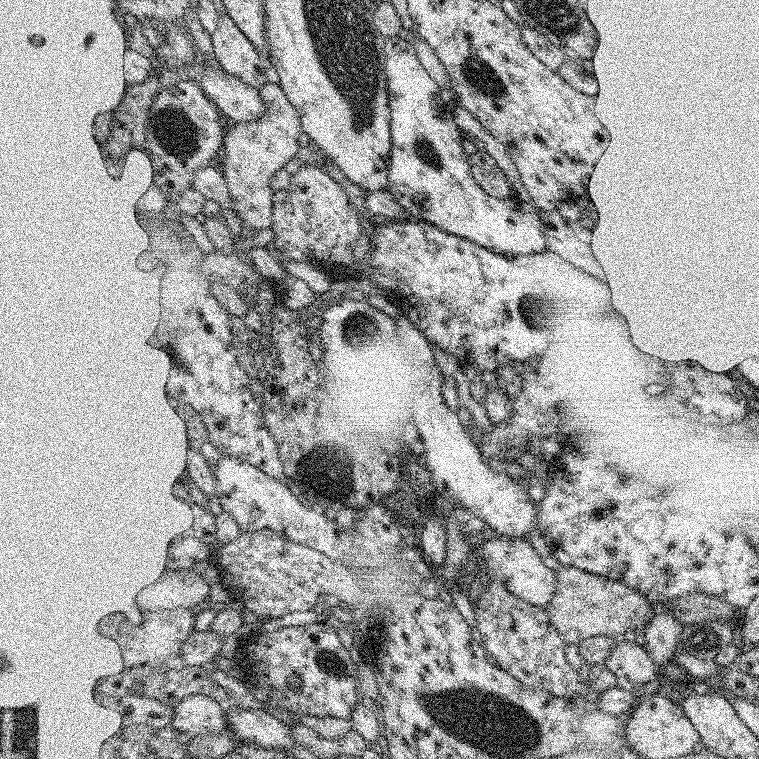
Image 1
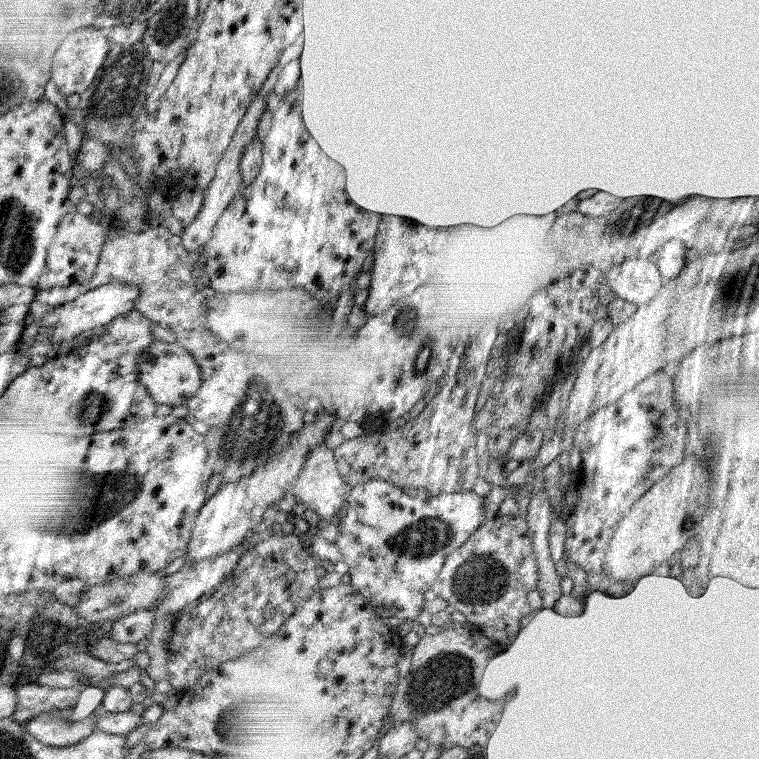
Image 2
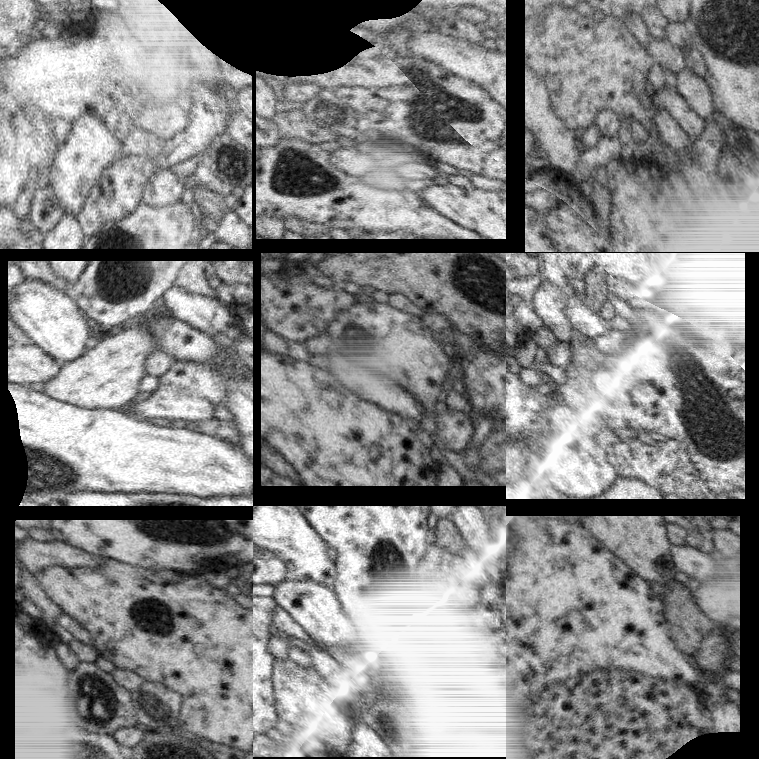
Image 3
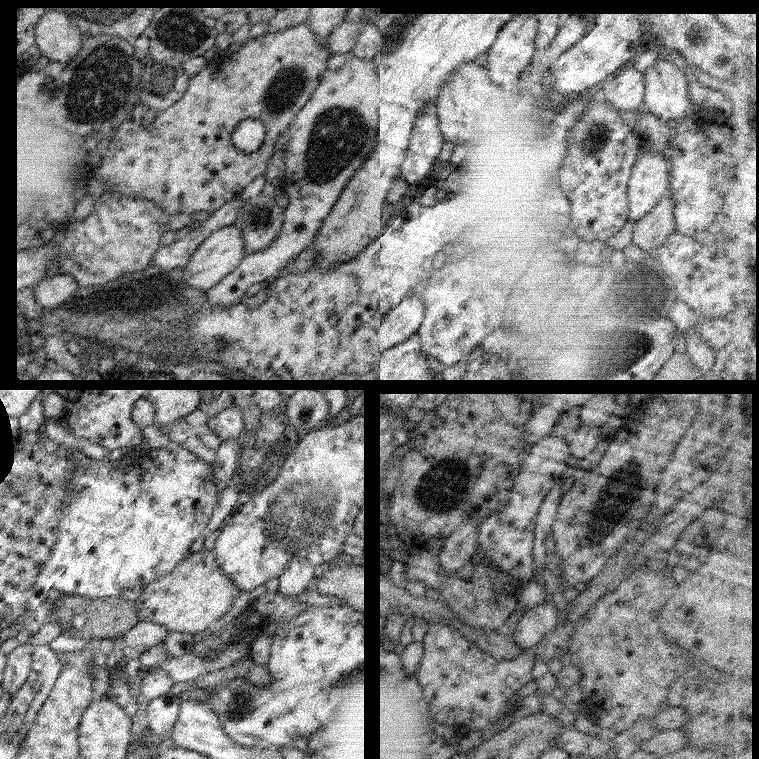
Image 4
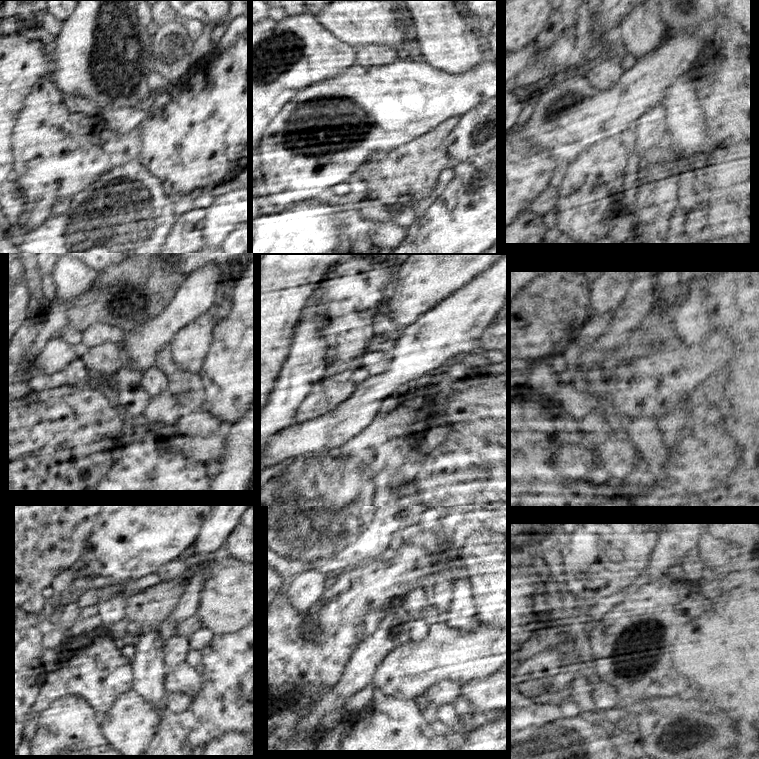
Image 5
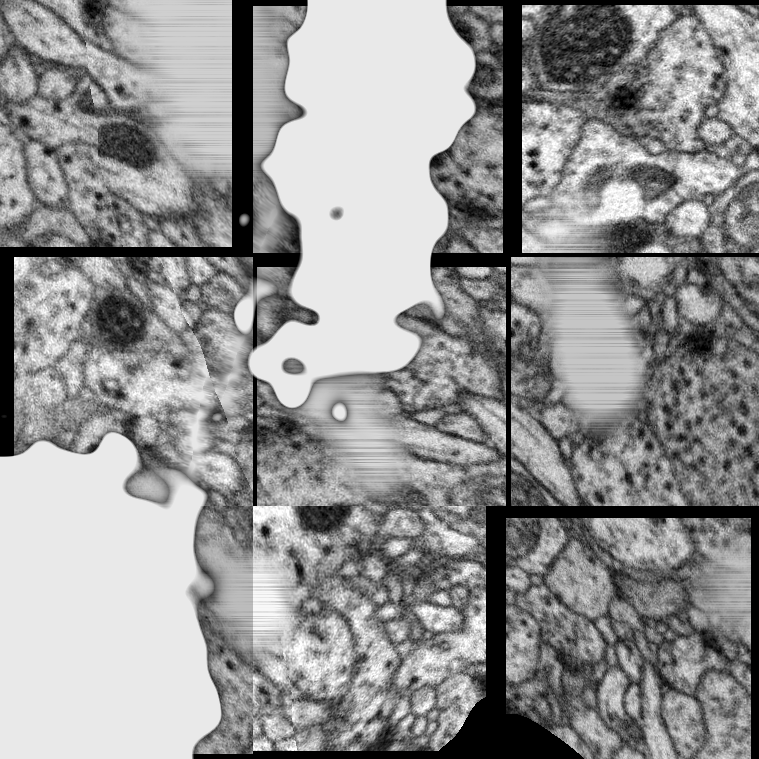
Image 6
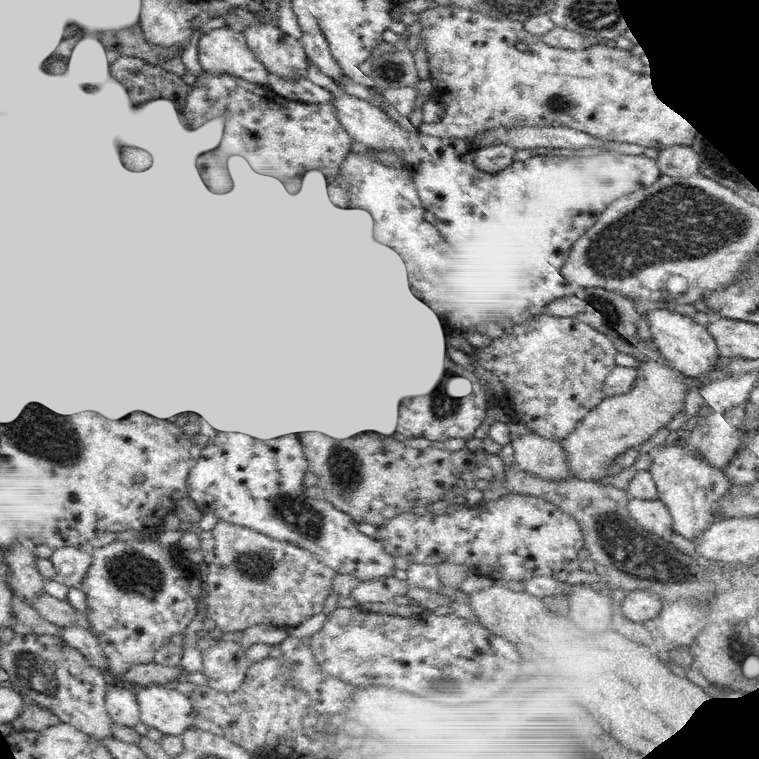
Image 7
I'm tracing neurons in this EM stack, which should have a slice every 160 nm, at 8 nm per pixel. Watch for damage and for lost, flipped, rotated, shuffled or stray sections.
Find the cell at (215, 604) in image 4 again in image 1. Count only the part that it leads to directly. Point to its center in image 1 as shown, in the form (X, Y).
(585, 609)

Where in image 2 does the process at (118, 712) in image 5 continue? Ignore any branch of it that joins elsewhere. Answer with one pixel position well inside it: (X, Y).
(67, 728)

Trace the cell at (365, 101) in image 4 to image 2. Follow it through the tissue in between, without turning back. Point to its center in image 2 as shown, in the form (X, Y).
(313, 218)

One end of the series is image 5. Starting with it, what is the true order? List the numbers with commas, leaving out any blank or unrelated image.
5, 6, 4, 3, 1, 7, 2

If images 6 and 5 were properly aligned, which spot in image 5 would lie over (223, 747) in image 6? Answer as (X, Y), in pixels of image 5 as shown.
(634, 701)

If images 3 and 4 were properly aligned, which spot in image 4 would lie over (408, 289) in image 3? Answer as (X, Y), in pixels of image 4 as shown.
(445, 405)

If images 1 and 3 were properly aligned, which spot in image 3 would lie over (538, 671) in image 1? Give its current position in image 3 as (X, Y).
(676, 477)

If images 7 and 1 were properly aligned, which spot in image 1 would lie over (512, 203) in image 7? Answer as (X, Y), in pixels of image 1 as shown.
(443, 169)

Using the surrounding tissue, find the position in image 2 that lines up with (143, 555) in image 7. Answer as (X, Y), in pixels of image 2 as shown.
(429, 663)

